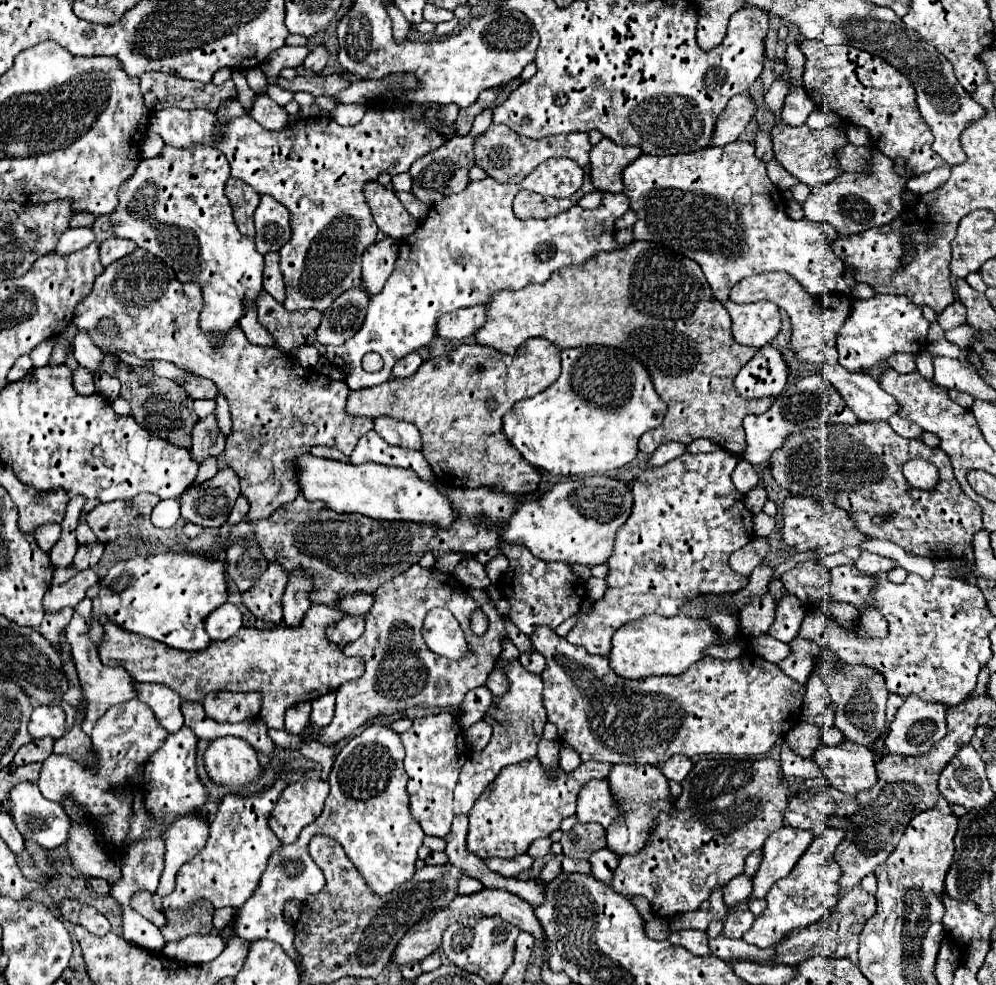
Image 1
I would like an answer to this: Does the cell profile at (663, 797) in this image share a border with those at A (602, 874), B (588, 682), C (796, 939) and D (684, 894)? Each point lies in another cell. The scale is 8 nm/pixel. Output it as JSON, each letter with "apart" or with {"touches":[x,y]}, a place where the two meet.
{"A":{"touches":[612,852]},"B":{"touches":[636,764]},"C":"apart","D":{"touches":[652,832]}}

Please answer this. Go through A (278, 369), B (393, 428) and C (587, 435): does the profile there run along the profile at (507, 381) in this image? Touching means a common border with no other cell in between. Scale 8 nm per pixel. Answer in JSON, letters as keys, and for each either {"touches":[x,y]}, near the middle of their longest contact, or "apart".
{"A":{"touches":[354,415]},"B":{"touches":[406,421]},"C":{"touches":[516,403]}}

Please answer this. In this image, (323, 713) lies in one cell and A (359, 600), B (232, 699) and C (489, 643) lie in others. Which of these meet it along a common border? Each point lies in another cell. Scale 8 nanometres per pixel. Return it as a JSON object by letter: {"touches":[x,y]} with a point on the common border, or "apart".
{"A":{"touches":[322,695]},"B":"apart","C":{"touches":[333,713]}}

